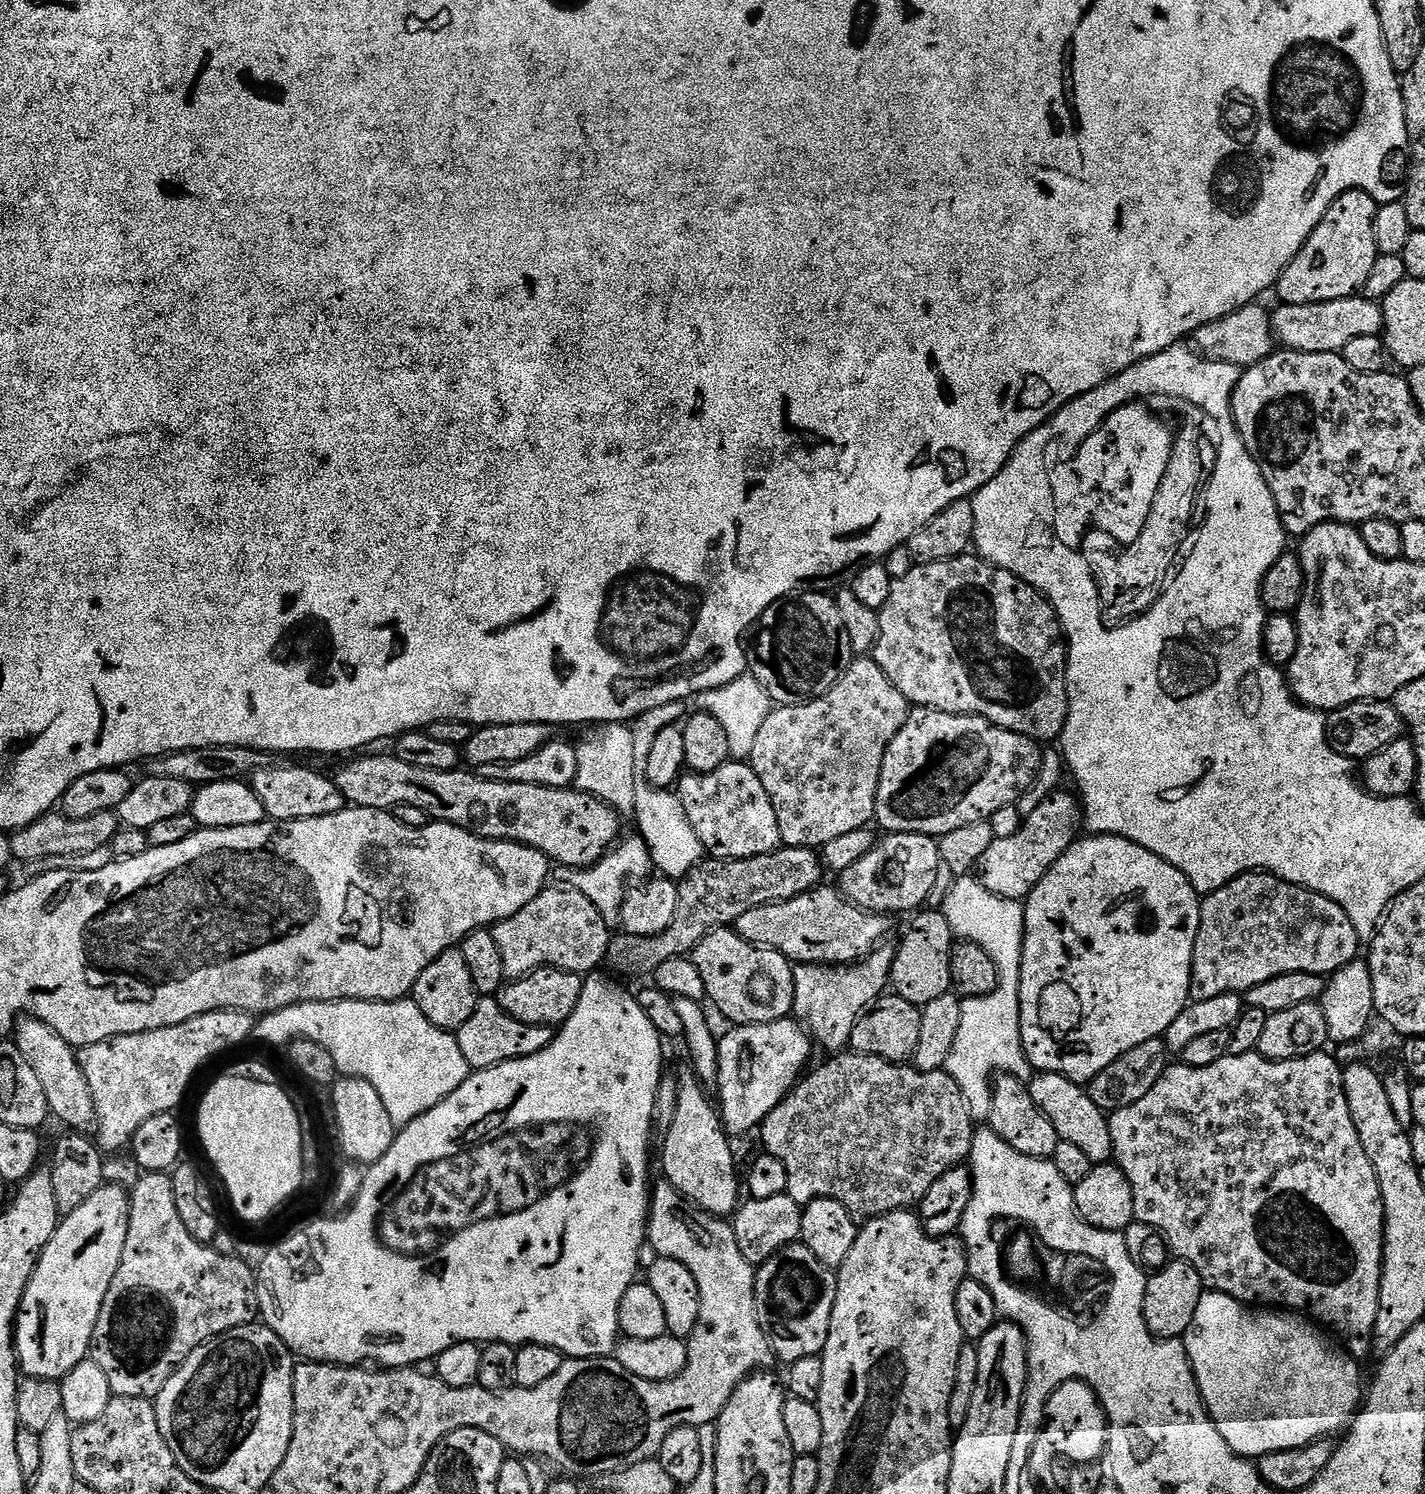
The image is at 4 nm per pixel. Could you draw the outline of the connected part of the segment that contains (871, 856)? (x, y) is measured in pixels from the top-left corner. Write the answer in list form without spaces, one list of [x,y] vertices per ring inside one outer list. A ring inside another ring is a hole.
[[[894,832],[883,838],[885,840],[877,839],[872,849],[858,858],[854,866],[839,873],[839,891],[845,900],[866,912],[915,913],[940,880],[940,845],[933,837],[913,832]]]

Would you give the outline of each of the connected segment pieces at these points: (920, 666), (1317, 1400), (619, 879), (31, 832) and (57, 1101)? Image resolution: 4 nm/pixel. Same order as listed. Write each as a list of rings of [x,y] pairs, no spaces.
[[[976,554],[955,556],[953,560],[939,560],[933,564],[916,564],[902,578],[892,581],[890,598],[878,610],[878,640],[870,653],[871,659],[894,682],[894,686],[908,699],[909,705],[922,708],[933,708],[939,712],[962,714],[963,716],[981,716],[1000,728],[1028,736],[1034,741],[1059,741],[1064,734],[1066,718],[1068,717],[1068,649],[1064,629],[1060,627],[1060,620],[1052,604],[1033,585],[1020,580],[1005,568],[998,568],[995,564]]]
[[[1211,1290],[1203,1293],[1194,1313],[1194,1320],[1190,1324],[1188,1332],[1182,1337],[1182,1343],[1188,1352],[1188,1361],[1192,1363],[1192,1373],[1196,1375],[1196,1385],[1200,1388],[1200,1396],[1204,1399],[1204,1407],[1207,1408],[1212,1421],[1216,1423],[1218,1434],[1222,1434],[1222,1438],[1226,1438],[1226,1442],[1239,1456],[1259,1458],[1271,1452],[1285,1452],[1295,1448],[1305,1448],[1313,1440],[1335,1437],[1335,1432],[1341,1431],[1340,1433],[1343,1433],[1351,1425],[1356,1413],[1362,1407],[1362,1392],[1360,1396],[1361,1365],[1343,1347],[1340,1347],[1341,1349],[1335,1348],[1323,1334],[1325,1335],[1311,1319],[1305,1318],[1295,1311],[1269,1310],[1264,1306],[1240,1304],[1226,1294]]]
[[[632,834],[629,840],[623,840],[621,839],[615,847],[605,852],[598,863],[592,864],[588,868],[556,866],[550,872],[553,881],[559,882],[565,888],[578,890],[578,894],[590,898],[590,902],[594,902],[598,914],[602,914],[602,918],[610,926],[619,925],[624,893],[628,891],[630,882],[643,882],[649,879],[654,872],[650,850],[641,836]]]
[[[53,810],[42,818],[30,822],[30,826],[11,833],[12,855],[17,861],[38,862],[51,856],[77,856],[78,854],[99,854],[111,845],[114,834],[122,825],[116,812],[93,814],[90,818],[66,818],[63,812]]]
[[[31,1018],[21,1019],[17,1023],[14,1029],[14,1043],[22,1058],[30,1062],[30,1070],[38,1074],[38,1082],[42,1082],[42,1090],[46,1094],[49,1113],[53,1117],[57,1116],[62,1123],[69,1124],[72,1127],[69,1129],[80,1134],[87,1133],[93,1127],[96,1111],[92,1105],[86,1074],[82,1074],[77,1049],[67,1044],[54,1030],[50,1030],[46,1022]]]

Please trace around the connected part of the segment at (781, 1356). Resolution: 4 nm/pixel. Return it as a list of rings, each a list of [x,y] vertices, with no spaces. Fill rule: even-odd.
[[[802,1242],[787,1244],[781,1252],[775,1252],[768,1261],[756,1268],[754,1302],[758,1322],[770,1342],[777,1361],[784,1360],[785,1365],[790,1365],[798,1362],[798,1358],[810,1358],[823,1353],[826,1338],[830,1334],[830,1318],[834,1314],[836,1277],[837,1273],[818,1262],[818,1258],[814,1258],[814,1250],[810,1250]]]

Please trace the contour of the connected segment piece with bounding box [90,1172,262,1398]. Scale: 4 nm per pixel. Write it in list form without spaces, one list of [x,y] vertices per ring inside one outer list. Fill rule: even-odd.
[[[150,1172],[139,1178],[141,1180],[136,1185],[131,1185],[130,1188],[132,1198],[130,1202],[130,1230],[126,1230],[126,1246],[122,1250],[122,1262],[118,1266],[118,1274],[114,1274],[114,1282],[110,1282],[110,1290],[102,1302],[102,1310],[98,1314],[98,1322],[94,1326],[90,1358],[94,1362],[98,1362],[98,1366],[102,1366],[102,1371],[106,1373],[106,1378],[110,1381],[110,1390],[113,1396],[154,1398],[164,1389],[166,1382],[170,1382],[170,1378],[180,1369],[182,1362],[186,1362],[186,1358],[190,1358],[190,1354],[194,1354],[194,1350],[198,1350],[198,1346],[202,1346],[207,1340],[213,1340],[216,1336],[221,1336],[223,1332],[229,1332],[244,1324],[253,1323],[261,1315],[262,1296],[258,1291],[258,1276],[253,1265],[251,1268],[246,1261],[240,1260],[239,1255],[223,1256],[218,1254],[215,1247],[192,1237],[182,1218],[180,1208],[176,1204],[176,1190],[171,1175],[163,1172]]]

